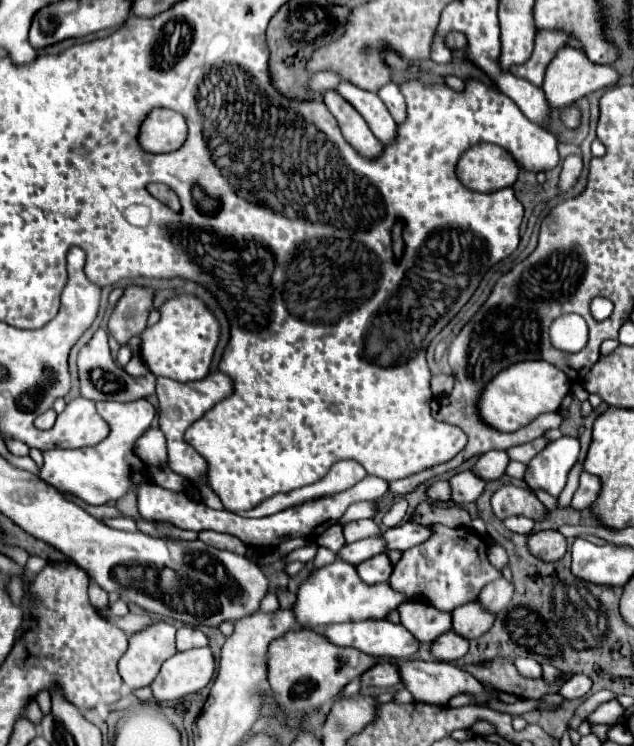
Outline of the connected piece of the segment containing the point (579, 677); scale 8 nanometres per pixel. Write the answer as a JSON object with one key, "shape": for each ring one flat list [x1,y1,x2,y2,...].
{"shape":[[575,674,565,680,565,684,559,688,559,694,565,700,575,700,575,698,583,698,589,690,591,690,591,678,583,674]]}

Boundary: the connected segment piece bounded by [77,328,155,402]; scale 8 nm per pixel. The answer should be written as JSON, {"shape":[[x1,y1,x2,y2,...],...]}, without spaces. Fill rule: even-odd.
{"shape":[[97,330,93,338,81,348,77,356,77,370,79,370,79,390,83,398,89,400,117,400,117,402,131,402,139,398,147,398,155,392,155,376,149,374,147,378,131,378,121,366,117,368,115,360,111,358,107,334,105,330]]}

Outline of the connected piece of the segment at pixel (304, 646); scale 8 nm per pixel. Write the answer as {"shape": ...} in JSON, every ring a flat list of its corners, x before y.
{"shape":[[291,630,281,638,271,642,269,648,269,684,277,694,281,704,281,716,287,718,289,726,299,724,299,716,309,708,319,708,325,702,331,702,347,682,359,678,371,666,383,662,385,658,369,656,357,648,343,648,331,644,323,634,313,630]]}

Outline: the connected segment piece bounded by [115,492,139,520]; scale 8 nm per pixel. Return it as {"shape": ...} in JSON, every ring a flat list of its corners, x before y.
{"shape":[[129,492,123,500,119,500,119,502,115,504,115,508,117,508,125,518,133,518,133,520,139,518,139,512,137,512,137,508,135,508,135,494,133,494,133,492]]}

